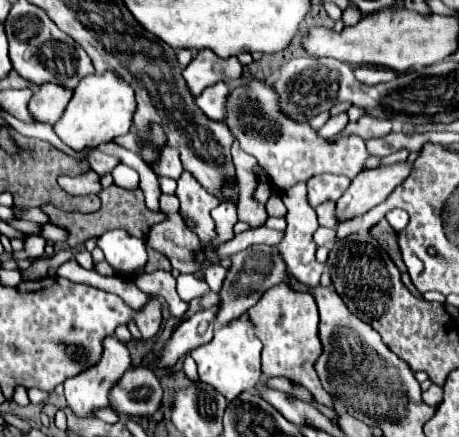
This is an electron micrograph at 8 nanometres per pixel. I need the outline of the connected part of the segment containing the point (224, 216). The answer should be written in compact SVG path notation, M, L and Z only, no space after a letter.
M221 202L213 212L215 220L215 242L211 246L219 246L219 242L227 242L235 236L233 226L237 224L237 208L233 202Z

